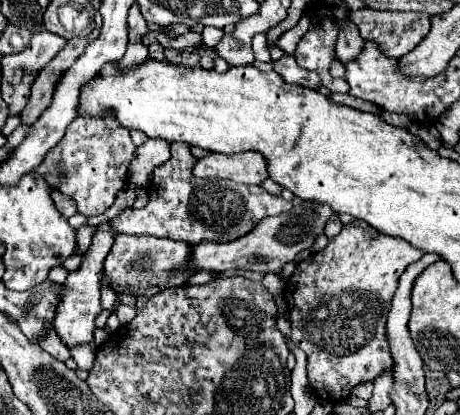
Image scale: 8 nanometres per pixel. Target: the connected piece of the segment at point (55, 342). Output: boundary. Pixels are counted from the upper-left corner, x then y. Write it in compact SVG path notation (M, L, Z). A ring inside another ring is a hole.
M50 330L48 338L42 340L40 346L42 346L52 358L56 358L56 360L62 360L62 362L64 362L64 360L70 358L70 350L68 350L66 346L62 346L62 340L54 334L54 330Z

